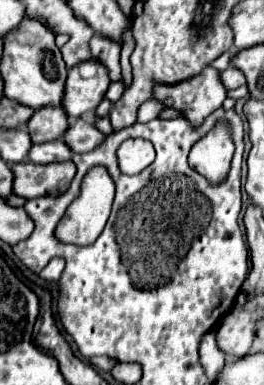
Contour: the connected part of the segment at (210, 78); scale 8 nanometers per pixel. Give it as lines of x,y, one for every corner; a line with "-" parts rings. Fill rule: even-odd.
213,67
201,71
195,79
187,79
187,83
179,83
179,87
155,87
155,99
167,107
181,109
195,125
203,123
209,113
219,109
225,97
227,89
221,83
221,71

